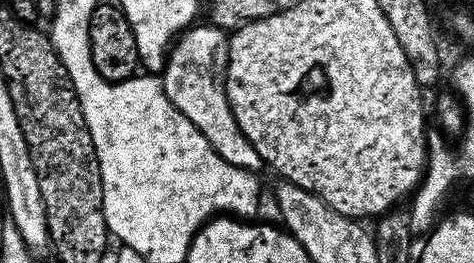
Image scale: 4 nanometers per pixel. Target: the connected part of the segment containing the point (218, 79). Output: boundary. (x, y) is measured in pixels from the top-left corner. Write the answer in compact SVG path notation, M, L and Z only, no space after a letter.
M209 23L203 25L194 26L182 34L170 52L169 62L161 77L164 92L167 93L168 100L199 129L199 133L207 138L212 148L228 164L258 172L264 168L264 163L255 147L239 129L238 122L231 113L229 98L226 97L231 46L228 32Z

